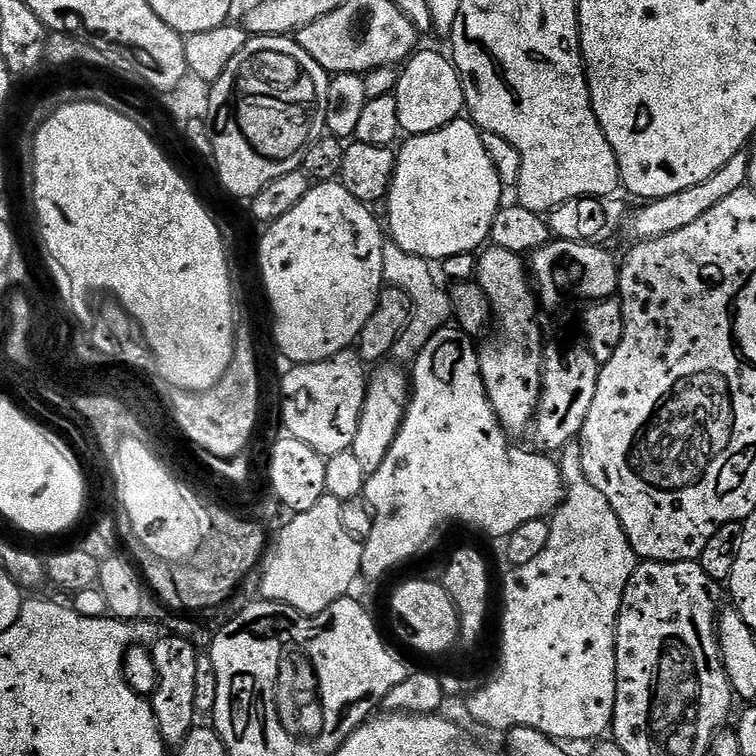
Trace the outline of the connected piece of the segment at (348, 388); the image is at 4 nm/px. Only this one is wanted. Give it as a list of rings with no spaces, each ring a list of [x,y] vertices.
[[[345,350],[329,360],[289,367],[284,376],[284,424],[287,435],[306,442],[322,457],[351,449],[362,418],[364,400],[370,383],[366,365],[355,351]]]

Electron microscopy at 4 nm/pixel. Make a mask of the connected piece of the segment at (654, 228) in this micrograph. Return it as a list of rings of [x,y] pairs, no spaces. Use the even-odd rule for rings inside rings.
[[[750,155],[735,156],[730,158],[730,162],[726,162],[726,166],[722,166],[722,170],[718,170],[718,174],[710,174],[710,178],[706,178],[706,182],[698,182],[698,186],[690,186],[690,190],[678,190],[678,194],[670,194],[666,198],[641,203],[639,205],[641,208],[633,216],[631,213],[627,217],[626,232],[628,228],[629,234],[633,236],[631,239],[639,242],[662,238],[666,234],[674,234],[674,230],[683,230],[685,226],[698,222],[698,218],[702,218],[702,214],[706,214],[706,210],[714,210],[714,206],[718,206],[718,202],[730,198],[730,194],[734,194],[734,190],[747,185],[749,166]]]

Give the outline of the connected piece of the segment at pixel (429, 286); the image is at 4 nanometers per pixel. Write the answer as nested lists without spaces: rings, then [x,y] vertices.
[[[391,242],[385,243],[382,250],[382,270],[384,279],[391,287],[400,288],[410,298],[412,303],[412,317],[408,323],[408,329],[398,338],[398,342],[392,347],[392,356],[395,359],[415,361],[418,354],[434,338],[434,334],[440,331],[453,319],[452,297],[447,287],[436,281],[436,276],[432,273],[433,265],[429,261],[418,258],[418,254],[406,254],[402,246]]]

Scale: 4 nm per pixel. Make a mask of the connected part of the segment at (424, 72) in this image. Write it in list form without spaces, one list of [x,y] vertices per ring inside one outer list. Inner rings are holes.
[[[417,51],[399,69],[400,77],[394,93],[398,102],[398,122],[401,133],[408,136],[430,134],[442,130],[450,122],[461,119],[464,107],[464,87],[456,66],[440,52]]]

